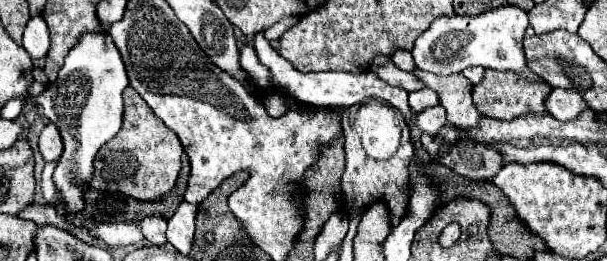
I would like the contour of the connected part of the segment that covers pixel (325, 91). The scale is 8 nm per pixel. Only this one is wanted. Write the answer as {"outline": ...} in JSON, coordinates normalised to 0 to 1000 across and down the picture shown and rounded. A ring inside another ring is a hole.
{"outline":[[[427,123],[420,146],[417,146],[417,169],[420,169],[420,192],[423,192],[423,215],[430,230],[433,253],[440,253],[450,284],[450,314],[453,330],[463,330],[479,375],[486,375],[489,391],[496,398],[509,398],[509,406],[549,406],[549,414],[575,414],[582,398],[595,398],[598,383],[608,383],[608,375],[624,375],[638,398],[644,398],[647,414],[654,414],[674,498],[680,483],[680,429],[671,398],[671,352],[664,337],[651,337],[651,330],[641,330],[634,307],[628,307],[618,276],[598,276],[598,284],[575,284],[575,276],[509,276],[509,284],[499,284],[493,268],[486,268],[479,253],[479,238],[473,238],[470,222],[463,222],[460,207],[453,207],[453,192],[446,184],[443,153],[433,138],[433,123]]]}

